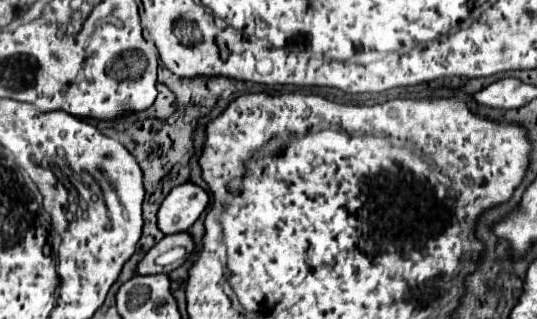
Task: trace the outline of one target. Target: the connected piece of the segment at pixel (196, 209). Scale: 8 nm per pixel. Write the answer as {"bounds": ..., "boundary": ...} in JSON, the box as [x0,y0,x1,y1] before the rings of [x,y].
{"bounds":[158,181,210,233],"boundary":[[[188,181],[170,191],[170,195],[164,199],[160,211],[158,211],[158,227],[162,233],[180,233],[190,229],[196,219],[202,215],[202,211],[208,207],[210,197],[208,193]]]}

